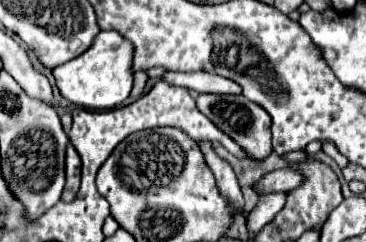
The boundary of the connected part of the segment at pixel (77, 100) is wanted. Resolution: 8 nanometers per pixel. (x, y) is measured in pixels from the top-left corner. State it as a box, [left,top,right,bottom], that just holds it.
[53,31,133,109]

